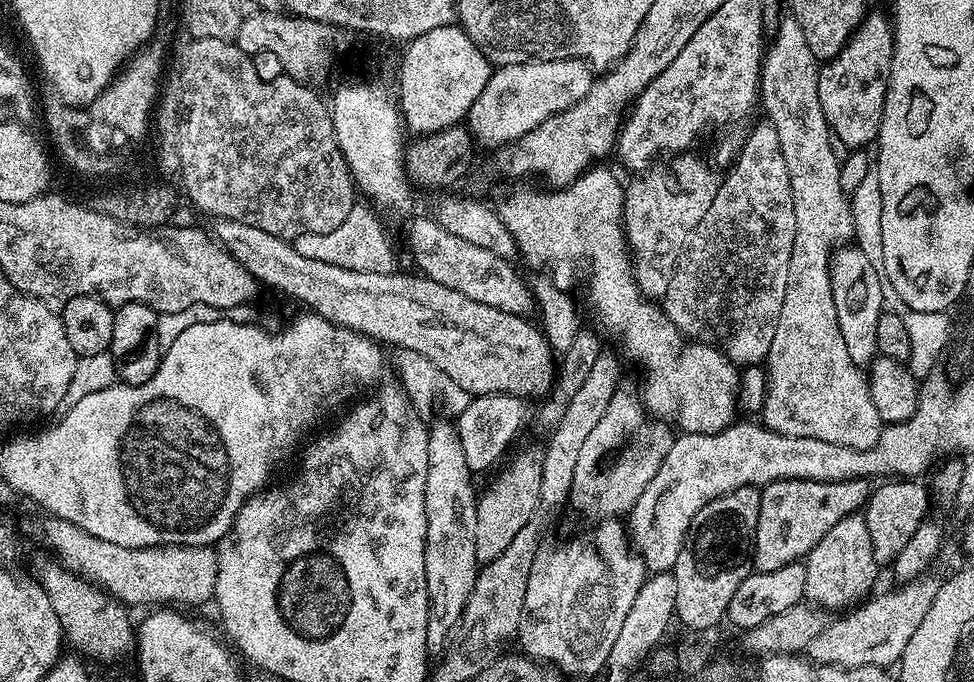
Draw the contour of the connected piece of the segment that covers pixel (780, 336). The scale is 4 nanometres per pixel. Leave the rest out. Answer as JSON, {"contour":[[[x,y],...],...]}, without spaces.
{"contour":[[[791,14],[785,15],[776,26],[776,33],[773,36],[771,33],[760,62],[758,104],[760,108],[764,107],[767,123],[772,124],[778,134],[778,146],[782,146],[782,158],[786,158],[786,170],[790,174],[790,190],[794,198],[794,250],[790,254],[790,274],[786,278],[786,299],[782,301],[778,330],[774,330],[774,342],[770,342],[766,361],[762,423],[778,434],[813,436],[831,440],[838,446],[866,450],[878,442],[882,421],[878,410],[874,410],[865,373],[850,358],[846,342],[842,342],[842,330],[838,330],[838,314],[834,310],[834,294],[830,290],[833,251],[853,239],[850,196],[838,182],[841,157],[832,149],[834,137],[818,103],[818,62],[814,54],[810,54],[806,36]]]}

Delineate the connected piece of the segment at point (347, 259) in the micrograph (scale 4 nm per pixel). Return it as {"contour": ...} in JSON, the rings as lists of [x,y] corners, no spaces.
{"contour":[[[357,202],[337,229],[329,234],[302,234],[292,243],[300,254],[315,261],[364,273],[390,273],[398,264],[392,244],[377,217],[379,215],[367,203]]]}

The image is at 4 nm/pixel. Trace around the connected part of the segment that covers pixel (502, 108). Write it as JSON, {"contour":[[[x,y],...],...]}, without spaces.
{"contour":[[[528,60],[524,64],[501,64],[486,82],[486,90],[482,90],[474,106],[470,106],[466,127],[479,147],[481,144],[491,150],[499,149],[542,126],[546,118],[582,102],[592,89],[593,79],[593,69],[583,60]]]}

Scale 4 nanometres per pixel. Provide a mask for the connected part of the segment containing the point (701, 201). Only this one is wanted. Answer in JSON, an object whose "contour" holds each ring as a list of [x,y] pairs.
{"contour":[[[676,154],[669,164],[657,163],[637,175],[624,193],[624,235],[632,258],[632,274],[641,296],[649,302],[663,301],[670,278],[688,245],[692,231],[706,218],[706,210],[720,189],[721,177],[693,154]]]}

